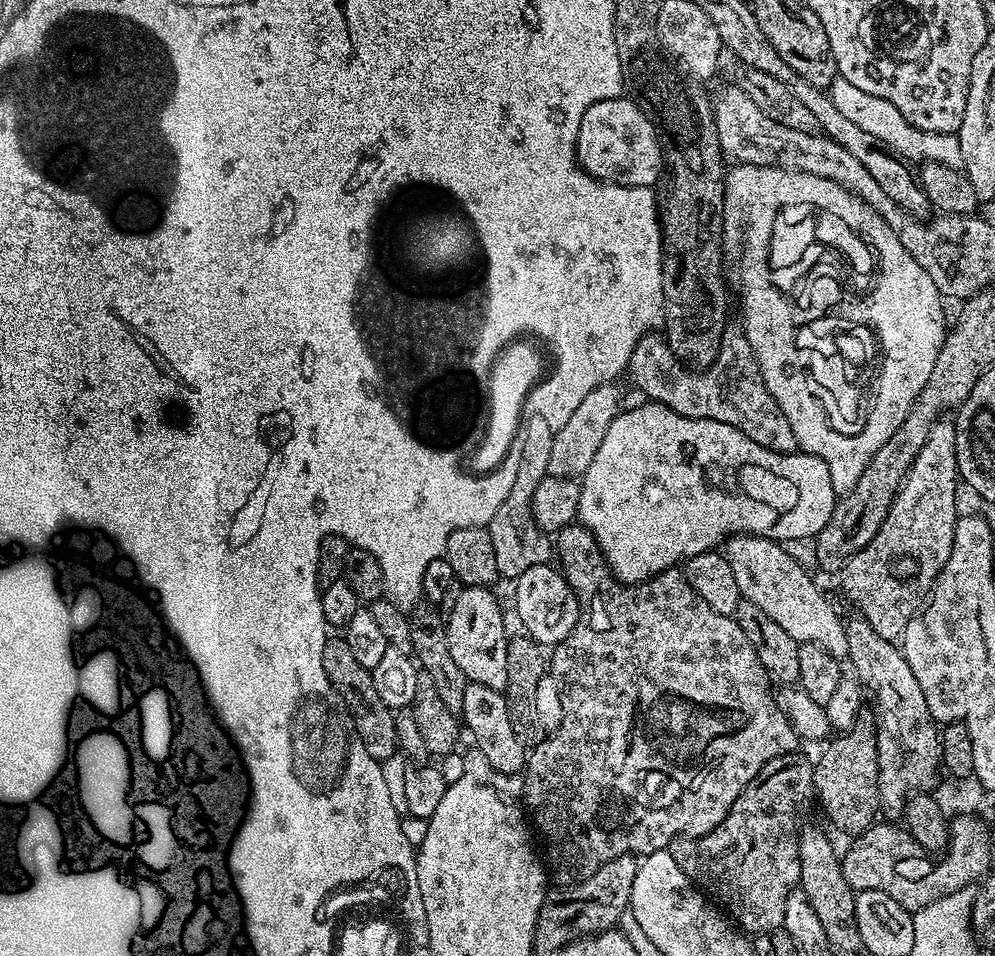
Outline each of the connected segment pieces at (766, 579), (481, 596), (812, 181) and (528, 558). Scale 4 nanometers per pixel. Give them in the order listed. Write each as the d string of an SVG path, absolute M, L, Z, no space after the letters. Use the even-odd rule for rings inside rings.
M736 534L727 541L726 555L741 597L770 614L770 618L774 618L797 644L817 644L831 656L847 657L845 621L840 620L831 602L820 593L811 574L784 548L787 547L783 543L751 534Z
M467 586L459 590L461 592L457 594L452 609L446 612L450 655L469 682L503 692L506 686L506 650L510 632L504 629L504 612L496 601L495 591L492 588Z
M737 163L727 169L724 178L724 239L722 247L730 261L730 272L740 276L740 312L744 315L742 327L744 337L749 342L758 338L758 312L760 326L768 326L768 308L770 308L770 324L776 328L778 324L784 328L784 308L776 304L776 296L768 290L766 274L766 246L770 236L770 220L774 216L774 208L780 204L806 200L820 204L838 216L842 216L850 226L868 234L880 250L882 270L876 278L876 294L858 306L848 306L846 316L852 320L868 320L868 324L876 325L882 334L886 346L886 365L880 373L880 394L876 408L868 420L860 420L852 410L846 408L846 398L836 398L840 408L840 418L828 420L816 400L810 398L804 378L794 370L786 360L764 360L760 364L760 373L766 382L766 390L778 402L783 412L788 413L790 430L794 430L796 448L809 452L830 466L830 482L834 482L834 490L838 494L849 492L862 478L862 470L870 462L870 458L878 450L882 450L882 442L902 426L910 406L918 398L922 386L926 386L926 378L930 378L930 370L934 370L934 362L938 362L938 350L946 335L946 320L944 324L944 308L939 290L934 286L930 274L910 258L910 254L902 246L890 225L882 226L878 222L879 214L862 198L858 198L850 190L838 186L830 178L818 178L805 172L789 172L787 168L771 168L757 164ZM778 314L778 320L776 320ZM794 376L794 378L792 378Z
M547 415L532 416L523 421L522 432L524 445L520 448L520 460L515 461L516 473L514 486L510 486L510 494L506 494L502 506L494 513L494 518L486 526L490 534L490 544L494 546L494 558L498 562L501 577L508 582L515 582L530 566L549 563L554 552L554 544L545 533L541 532L532 521L532 499L538 482L548 475L550 466L550 446L556 433Z

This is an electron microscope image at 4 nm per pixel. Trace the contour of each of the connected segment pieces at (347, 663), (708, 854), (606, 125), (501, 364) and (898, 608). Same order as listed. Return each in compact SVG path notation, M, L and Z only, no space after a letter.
M329 638L324 641L322 666L330 678L333 688L348 707L348 714L352 718L352 726L360 740L360 747L364 755L372 757L373 761L381 762L398 752L398 729L393 709L386 707L382 698L378 698L378 690L374 690L371 671L358 666L357 659L350 651L350 646L343 638Z
M800 754L766 762L759 778L746 785L714 830L701 836L678 836L670 845L674 862L682 866L693 884L719 901L745 933L771 934L783 929L786 898L797 891L800 883L796 804L813 795L812 769L813 765Z
M621 94L594 102L594 106L582 114L576 158L580 167L596 180L625 184L627 188L652 188L660 171L665 171L666 152L661 137L660 140L656 137L657 125L648 121L649 113L644 113L634 101L626 97Z
M518 338L512 341L500 352L500 356L492 366L492 372L488 383L488 422L484 430L484 436L479 446L471 453L469 465L471 471L476 474L490 474L497 466L505 461L505 456L520 430L522 422L522 410L526 396L537 382L542 370L542 356L533 341L526 338Z
M932 425L926 446L910 466L882 530L858 554L844 563L844 592L859 615L874 628L874 634L893 642L903 637L906 626L924 607L942 566L954 546L956 512L956 425Z

